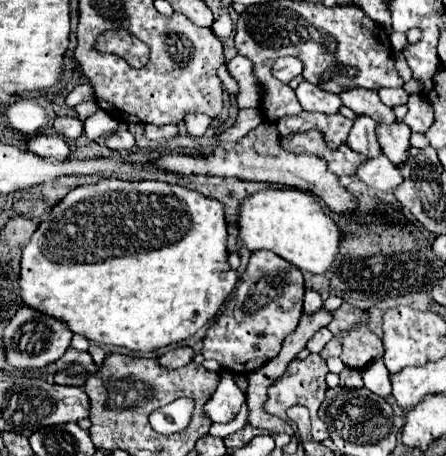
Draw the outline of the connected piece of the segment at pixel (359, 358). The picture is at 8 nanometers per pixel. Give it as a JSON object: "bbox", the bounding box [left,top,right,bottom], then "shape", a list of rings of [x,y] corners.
{"bbox":[326,302,382,370],"shape":[[[344,302],[338,310],[334,310],[334,320],[326,326],[332,334],[346,332],[342,338],[342,354],[340,360],[348,368],[364,370],[370,362],[382,356],[382,340],[370,332],[368,320],[362,308]]]}

